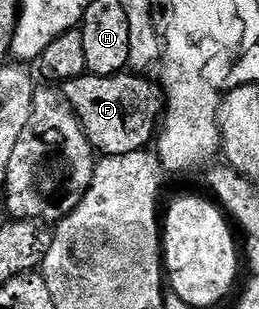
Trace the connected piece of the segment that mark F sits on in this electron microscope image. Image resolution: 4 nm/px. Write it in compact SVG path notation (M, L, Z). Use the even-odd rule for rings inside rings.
M125 71L109 77L75 77L66 83L72 113L80 120L86 139L97 154L130 155L147 150L153 144L166 103L161 86L151 85L144 77L147 76Z

